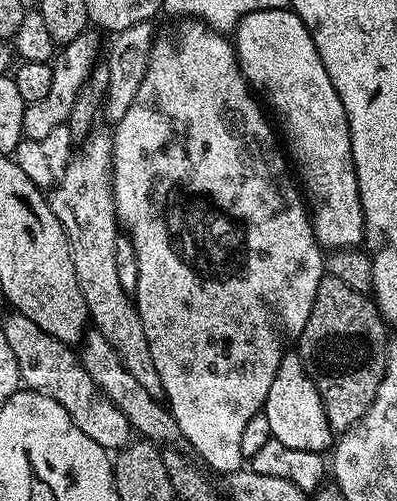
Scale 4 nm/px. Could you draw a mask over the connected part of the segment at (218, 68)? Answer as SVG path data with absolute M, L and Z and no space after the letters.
M186 20L183 23L178 35L171 42L159 37L150 47L148 68L144 72L144 80L140 80L136 100L132 100L132 108L128 108L128 112L124 112L123 118L113 127L114 214L118 217L121 229L129 234L136 248L136 264L140 264L136 305L144 324L144 336L148 336L148 349L152 352L156 372L160 372L165 405L176 424L180 424L185 445L190 445L216 473L229 476L243 469L244 427L248 420L252 420L252 416L263 413L268 388L272 388L276 368L280 368L284 347L282 334L278 329L287 330L291 336L297 336L301 334L304 324L308 324L312 300L316 300L316 288L320 288L320 280L324 277L324 250L314 239L307 203L292 177L287 155L276 137L275 127L268 121L259 99L246 85L246 78L238 66L238 55L234 53L233 41L205 22Z

